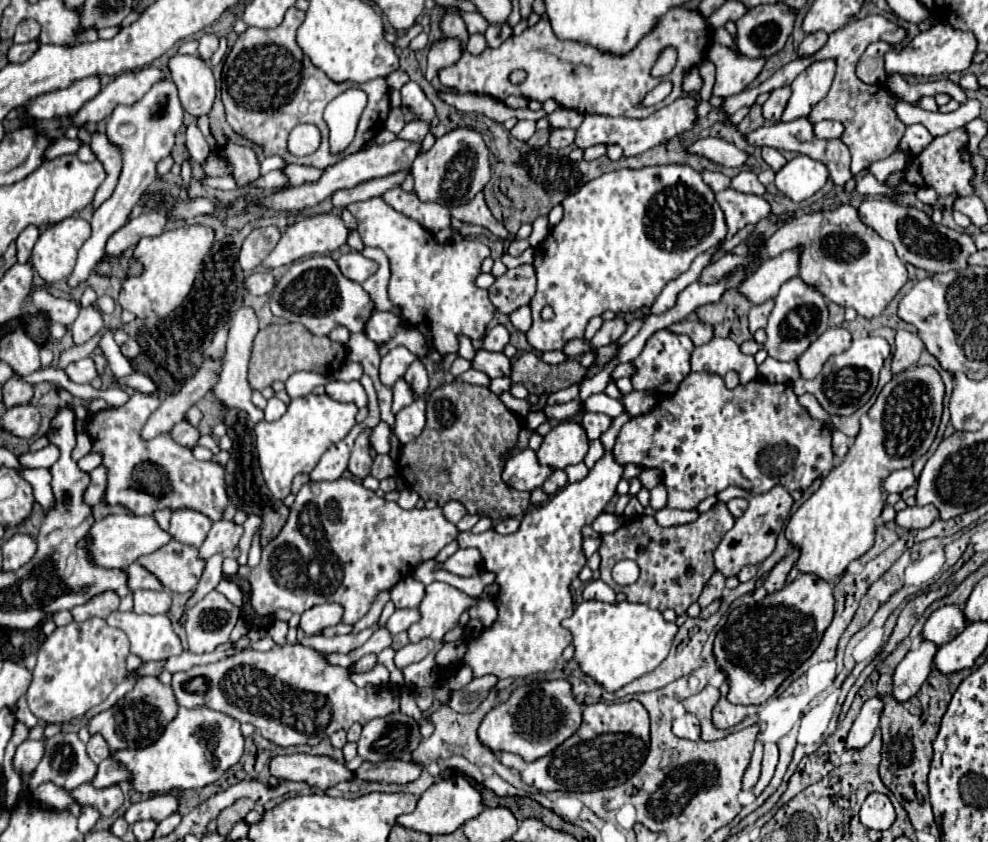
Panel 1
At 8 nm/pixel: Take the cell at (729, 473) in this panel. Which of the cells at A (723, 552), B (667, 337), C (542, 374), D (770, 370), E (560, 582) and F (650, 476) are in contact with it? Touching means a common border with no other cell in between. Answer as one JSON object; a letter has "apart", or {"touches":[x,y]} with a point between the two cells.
{"A":{"touches":[772,487]},"B":{"touches":[677,389]},"C":"apart","D":{"touches":[773,382]},"E":{"touches":[614,460]},"F":{"touches":[656,469]}}

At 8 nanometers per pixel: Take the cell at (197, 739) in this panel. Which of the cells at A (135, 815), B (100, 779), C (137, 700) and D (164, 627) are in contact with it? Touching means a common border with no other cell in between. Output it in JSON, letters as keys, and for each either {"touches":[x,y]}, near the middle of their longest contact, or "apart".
{"A":{"touches":[157,793]},"B":{"touches":[124,765]},"C":{"touches":[154,742]},"D":"apart"}

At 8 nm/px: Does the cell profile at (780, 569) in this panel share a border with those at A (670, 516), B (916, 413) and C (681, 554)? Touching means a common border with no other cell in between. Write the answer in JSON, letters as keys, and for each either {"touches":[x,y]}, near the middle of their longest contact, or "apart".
{"A":"apart","B":{"touches":[799,553]},"C":"apart"}

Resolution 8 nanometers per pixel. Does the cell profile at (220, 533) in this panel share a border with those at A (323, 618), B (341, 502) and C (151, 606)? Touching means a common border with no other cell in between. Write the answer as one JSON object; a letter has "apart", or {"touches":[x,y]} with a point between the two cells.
{"A":"apart","B":"apart","C":"apart"}

